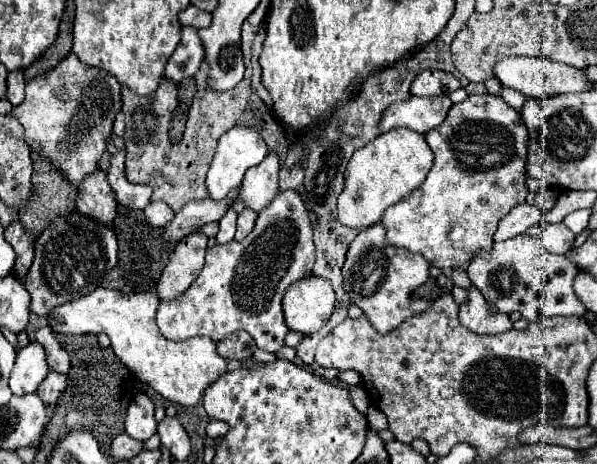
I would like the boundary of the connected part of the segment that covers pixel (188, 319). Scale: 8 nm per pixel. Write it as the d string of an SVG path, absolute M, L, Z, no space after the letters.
M294 190L278 192L276 198L258 214L254 230L244 238L244 242L228 242L228 244L216 244L214 248L206 250L206 264L200 272L200 276L192 282L192 286L180 294L174 300L160 300L158 312L156 312L156 324L168 340L188 340L194 336L208 336L210 340L218 342L224 336L246 330L258 348L276 354L280 348L284 348L284 338L290 332L284 316L282 316L282 296L286 288L312 274L314 260L316 260L316 246L314 246L314 230L310 222L310 214Z

